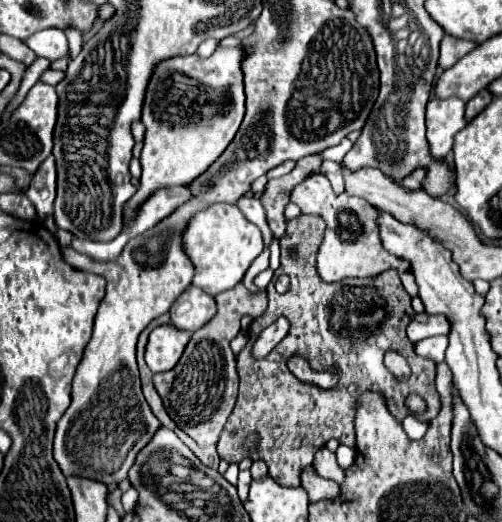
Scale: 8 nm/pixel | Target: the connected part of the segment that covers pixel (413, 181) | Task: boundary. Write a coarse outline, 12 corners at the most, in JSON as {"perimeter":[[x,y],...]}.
{"perimeter":[[415,168],[409,176],[393,180],[413,192],[423,188],[427,170]]}

